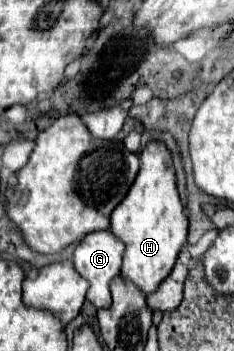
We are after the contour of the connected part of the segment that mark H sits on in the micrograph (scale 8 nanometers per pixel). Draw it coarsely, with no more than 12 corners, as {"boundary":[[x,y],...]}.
{"boundary":[[151,140],[111,214],[121,274],[169,276],[187,224],[171,152]]}

